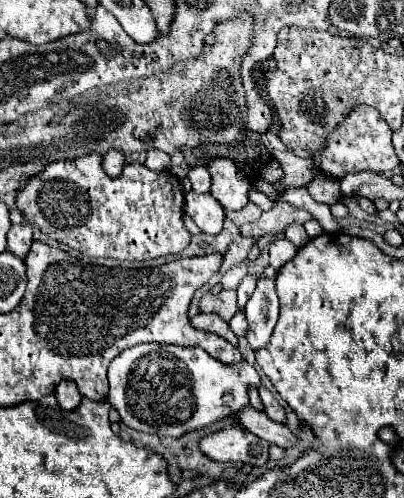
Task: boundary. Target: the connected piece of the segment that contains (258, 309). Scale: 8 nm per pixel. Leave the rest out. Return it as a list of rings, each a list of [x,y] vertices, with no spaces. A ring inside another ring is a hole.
[[[258,278],[256,290],[250,296],[244,312],[248,318],[248,342],[252,350],[260,350],[268,344],[278,320],[278,296],[274,278]]]

